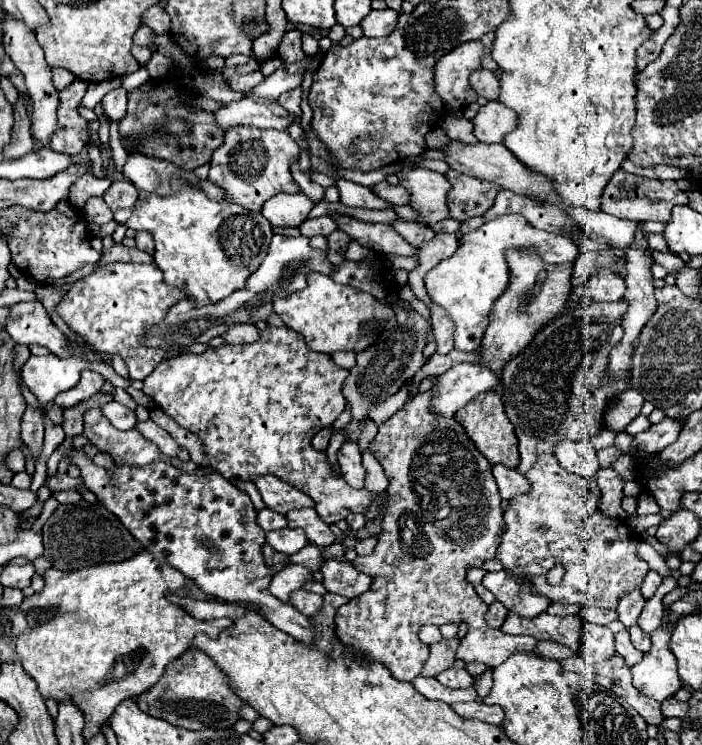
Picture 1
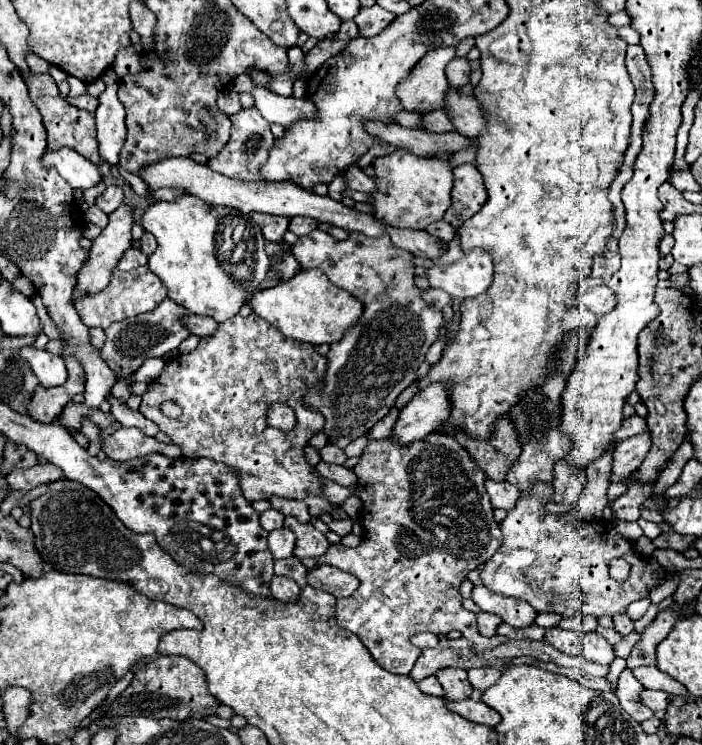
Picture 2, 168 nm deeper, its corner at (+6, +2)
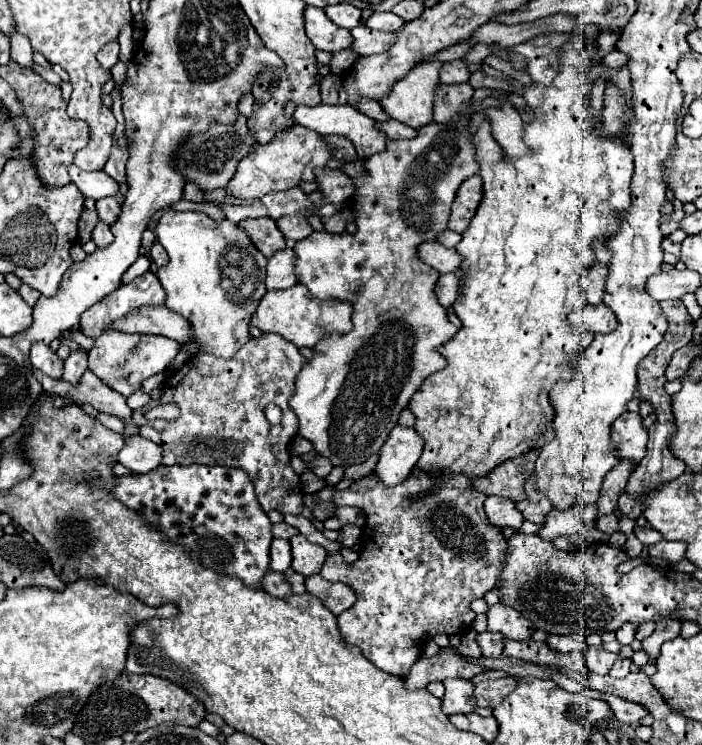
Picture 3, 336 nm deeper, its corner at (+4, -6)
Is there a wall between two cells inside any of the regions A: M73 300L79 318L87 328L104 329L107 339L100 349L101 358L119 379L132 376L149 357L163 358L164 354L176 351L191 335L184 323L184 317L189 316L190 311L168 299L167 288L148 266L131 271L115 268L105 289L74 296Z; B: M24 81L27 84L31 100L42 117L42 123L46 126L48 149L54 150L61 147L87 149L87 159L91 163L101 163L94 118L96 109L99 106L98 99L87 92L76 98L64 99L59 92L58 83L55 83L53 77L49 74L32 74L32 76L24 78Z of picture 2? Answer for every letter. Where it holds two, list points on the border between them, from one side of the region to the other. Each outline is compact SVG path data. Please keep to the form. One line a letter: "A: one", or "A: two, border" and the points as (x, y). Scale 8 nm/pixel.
A: two, border (167, 298), (147, 312), (115, 321), (104, 330)
B: two, border (65, 100), (86, 110), (93, 116)

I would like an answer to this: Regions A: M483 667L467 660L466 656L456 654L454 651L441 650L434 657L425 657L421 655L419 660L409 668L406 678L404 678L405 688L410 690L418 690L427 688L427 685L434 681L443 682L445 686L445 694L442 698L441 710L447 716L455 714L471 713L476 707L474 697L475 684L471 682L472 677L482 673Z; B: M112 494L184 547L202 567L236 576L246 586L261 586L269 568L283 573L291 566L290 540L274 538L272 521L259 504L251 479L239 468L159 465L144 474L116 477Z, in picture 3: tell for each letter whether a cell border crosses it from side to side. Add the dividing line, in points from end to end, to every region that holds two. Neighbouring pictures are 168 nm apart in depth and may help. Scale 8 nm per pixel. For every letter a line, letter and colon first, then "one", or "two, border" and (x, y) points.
A: two, border (470, 680), (460, 677), (449, 677), (441, 681)
B: two, border (273, 537), (268, 551), (270, 567)

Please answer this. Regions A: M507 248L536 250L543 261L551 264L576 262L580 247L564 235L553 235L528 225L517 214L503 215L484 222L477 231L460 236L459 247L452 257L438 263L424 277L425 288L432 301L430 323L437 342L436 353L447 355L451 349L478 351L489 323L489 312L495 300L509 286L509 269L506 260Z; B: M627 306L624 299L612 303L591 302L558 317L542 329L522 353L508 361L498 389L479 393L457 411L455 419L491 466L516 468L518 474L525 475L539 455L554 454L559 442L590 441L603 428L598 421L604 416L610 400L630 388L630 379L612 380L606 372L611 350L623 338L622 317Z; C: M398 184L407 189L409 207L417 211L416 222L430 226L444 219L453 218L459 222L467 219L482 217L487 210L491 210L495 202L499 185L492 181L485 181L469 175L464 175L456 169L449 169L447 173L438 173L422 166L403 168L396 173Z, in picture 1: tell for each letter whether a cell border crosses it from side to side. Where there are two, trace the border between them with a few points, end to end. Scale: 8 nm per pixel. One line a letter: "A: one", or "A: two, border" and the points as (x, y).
A: two, border (432, 303), (438, 304), (454, 321), (454, 347)
B: two, border (498, 388), (505, 414), (512, 424), (517, 439), (519, 461), (516, 467)
C: two, border (445, 174), (451, 186), (446, 196), (450, 217)

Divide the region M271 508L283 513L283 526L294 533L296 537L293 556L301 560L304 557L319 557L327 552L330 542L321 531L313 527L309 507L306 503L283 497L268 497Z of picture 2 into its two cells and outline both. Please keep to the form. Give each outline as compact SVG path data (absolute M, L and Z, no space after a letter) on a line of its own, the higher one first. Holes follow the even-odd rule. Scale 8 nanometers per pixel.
M272 496L268 497L268 503L271 505L271 508L283 513L283 515L294 515L298 521L303 523L312 522L309 507L303 501Z
M294 515L285 516L283 526L296 537L293 556L301 560L304 557L319 557L327 552L330 542L321 531L313 527L312 522L298 521Z

